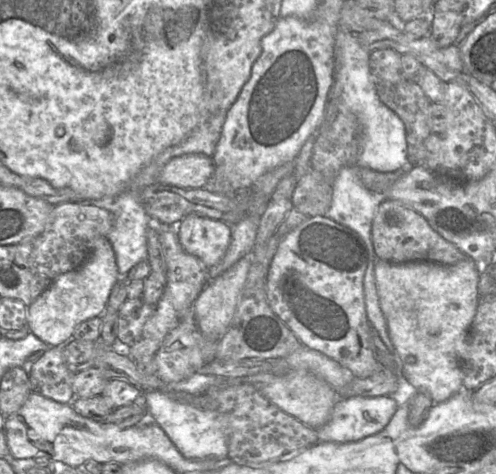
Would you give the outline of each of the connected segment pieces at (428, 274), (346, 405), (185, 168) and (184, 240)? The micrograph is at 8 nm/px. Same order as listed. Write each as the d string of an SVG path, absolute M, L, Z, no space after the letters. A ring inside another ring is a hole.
M471 258L445 265L430 261L406 263L377 259L374 266L380 307L386 319L388 334L401 361L402 390L423 391L434 403L441 403L463 390L463 374L459 364L459 345L466 339L478 309L477 263Z
M394 396L339 398L329 420L316 429L318 442L351 443L382 431L398 408Z
M184 154L170 159L161 169L157 183L183 188L201 189L213 174L212 159L204 154Z
M190 214L177 224L177 237L184 251L198 258L209 270L225 256L231 240L230 228L225 222Z

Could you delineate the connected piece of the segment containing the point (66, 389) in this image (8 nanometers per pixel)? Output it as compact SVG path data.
M53 346L32 362L28 378L32 392L69 404L74 397L74 375L65 363L62 346Z

